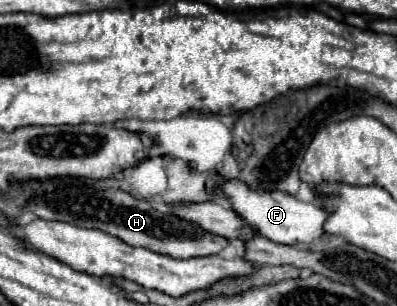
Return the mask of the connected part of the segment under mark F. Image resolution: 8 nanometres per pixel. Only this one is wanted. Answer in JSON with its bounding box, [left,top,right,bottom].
[221,182,325,246]

